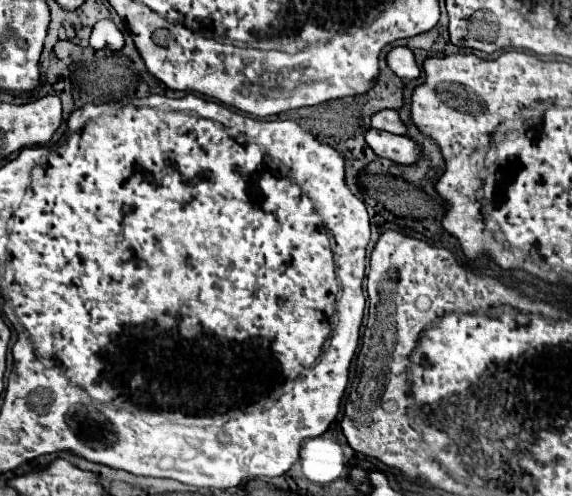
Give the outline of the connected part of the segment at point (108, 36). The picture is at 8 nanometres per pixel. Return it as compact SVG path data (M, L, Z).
M103 19L95 23L93 33L91 33L91 47L95 51L99 49L109 49L109 51L121 51L125 45L121 31L115 27L111 19Z

